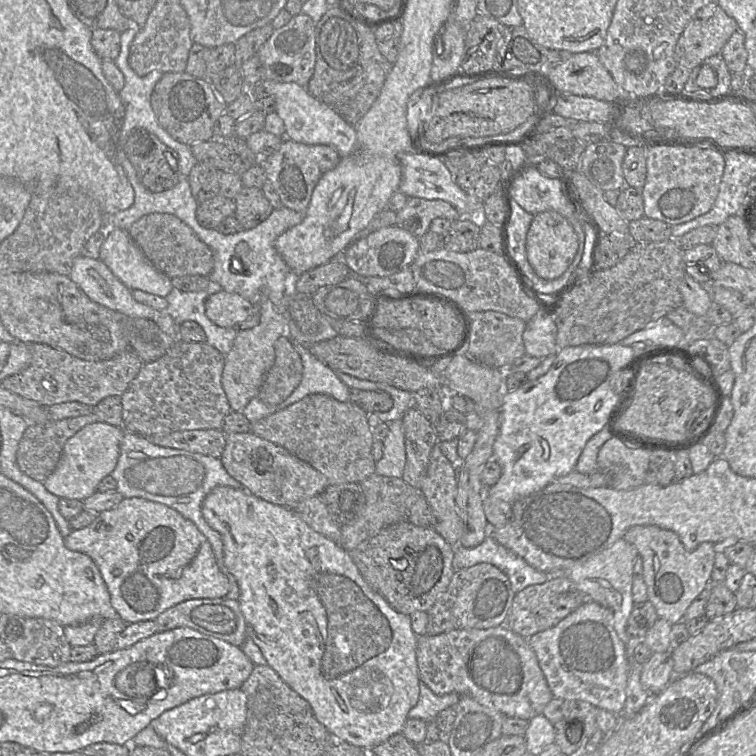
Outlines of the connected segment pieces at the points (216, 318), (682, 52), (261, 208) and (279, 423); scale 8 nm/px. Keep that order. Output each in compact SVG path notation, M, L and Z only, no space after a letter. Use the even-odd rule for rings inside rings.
M221 290L205 300L206 316L219 327L235 328L256 312L256 306L237 293Z
M718 3L702 7L677 40L674 57L677 67L692 71L703 60L721 53L738 24Z
M243 186L234 201L236 204L234 216L243 230L255 228L266 220L274 210L262 189L257 187Z
M310 394L280 411L250 423L252 433L285 448L311 465L327 478L328 485L360 483L375 472L376 462L371 453L373 420L370 414L351 402L340 402L324 394Z

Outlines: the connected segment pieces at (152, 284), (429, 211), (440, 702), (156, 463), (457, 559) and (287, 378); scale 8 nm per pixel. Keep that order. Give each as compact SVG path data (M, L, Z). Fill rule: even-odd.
M106 229L106 238L101 246L99 259L131 290L139 289L166 297L173 289L171 278L153 266L125 229Z
M410 197L405 207L397 212L396 225L420 238L430 230L430 223L435 218L456 221L461 216L452 204L444 200Z
M420 680L420 693L416 705L410 709L408 718L421 719L426 723L434 721L437 714L442 710L455 706L460 695L457 693L448 693L436 695L425 683Z
M125 432L120 443L117 464L110 475L117 483L116 491L124 498L138 497L164 504L194 523L208 539L220 571L229 580L230 590L225 597L239 599L240 591L237 582L224 564L221 536L207 524L202 515L202 503L215 487L228 486L243 489L243 486L226 472L220 458L158 446L144 436Z
M492 535L473 548L455 546L452 568L454 572L476 565L490 563L498 567L509 578L515 593L520 592L529 585L542 584L551 576L540 571L522 557L501 545Z
M287 335L276 340L274 350L275 361L265 375L257 395L266 405L282 403L299 385L303 373L301 358Z

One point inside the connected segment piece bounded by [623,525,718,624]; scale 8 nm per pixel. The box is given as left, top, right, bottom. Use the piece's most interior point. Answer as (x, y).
(674, 576)

